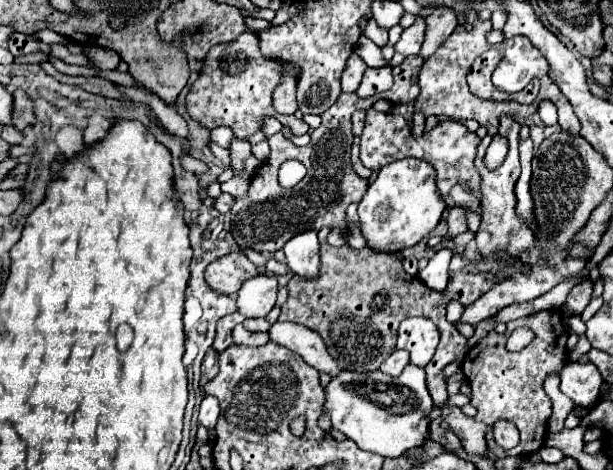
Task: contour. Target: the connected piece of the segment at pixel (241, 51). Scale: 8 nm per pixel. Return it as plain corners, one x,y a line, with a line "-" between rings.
244,31
238,39
222,45
214,45
204,59
202,73
186,95
186,111
206,129
226,125
236,137
246,139
260,129
260,119
271,115
287,126
294,136
308,132
309,126
295,115
279,114
272,107
272,91
280,81
280,65
266,59
260,53
258,33

